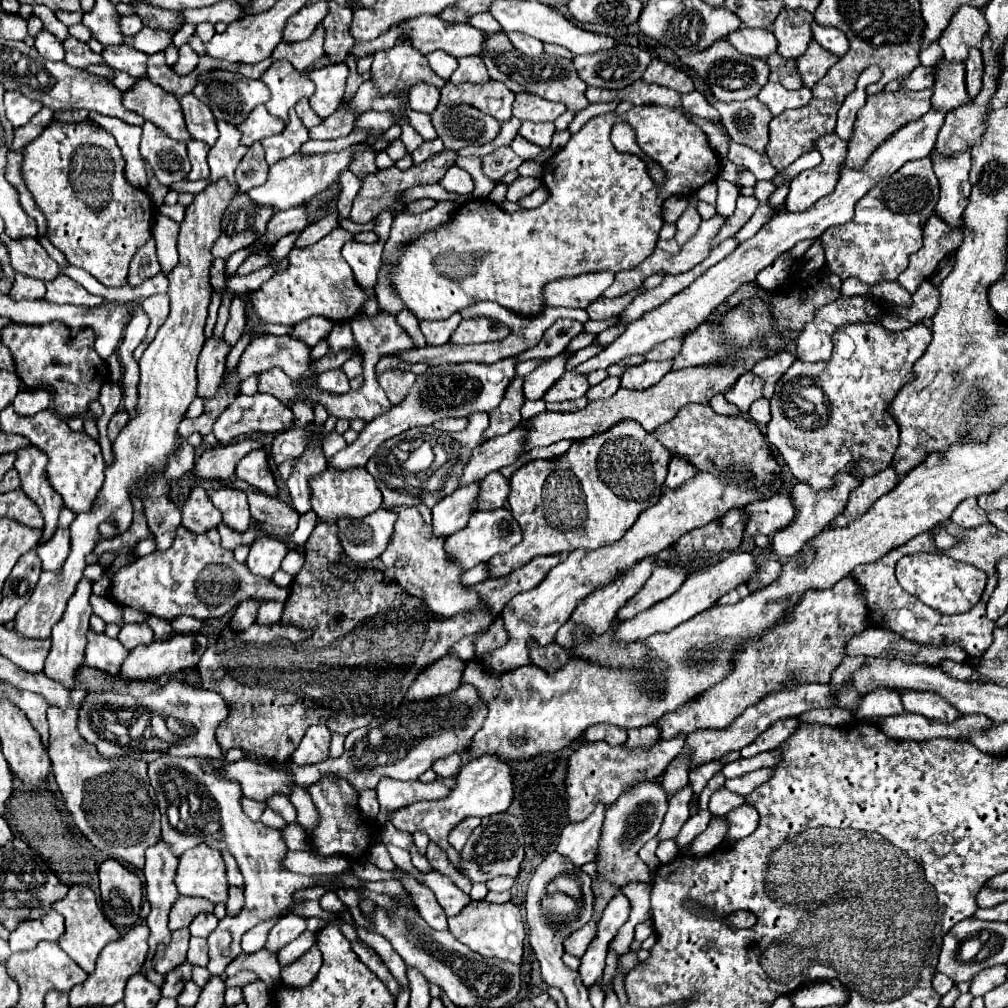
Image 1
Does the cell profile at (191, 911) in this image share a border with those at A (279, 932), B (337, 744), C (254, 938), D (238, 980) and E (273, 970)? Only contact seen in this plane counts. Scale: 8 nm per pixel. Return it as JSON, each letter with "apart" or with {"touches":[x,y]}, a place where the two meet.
{"A":"apart","B":"apart","C":"apart","D":"apart","E":"apart"}

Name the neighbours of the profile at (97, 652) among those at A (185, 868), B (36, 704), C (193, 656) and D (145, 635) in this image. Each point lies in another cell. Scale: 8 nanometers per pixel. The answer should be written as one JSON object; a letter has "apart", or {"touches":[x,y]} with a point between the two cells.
{"A":"apart","B":"apart","C":{"touches":[123,662]},"D":{"touches":[122,644]}}

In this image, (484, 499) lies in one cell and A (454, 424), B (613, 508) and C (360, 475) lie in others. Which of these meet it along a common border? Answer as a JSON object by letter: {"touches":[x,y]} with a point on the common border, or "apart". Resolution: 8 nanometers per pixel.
{"A":"apart","B":{"touches":[508,494]},"C":"apart"}

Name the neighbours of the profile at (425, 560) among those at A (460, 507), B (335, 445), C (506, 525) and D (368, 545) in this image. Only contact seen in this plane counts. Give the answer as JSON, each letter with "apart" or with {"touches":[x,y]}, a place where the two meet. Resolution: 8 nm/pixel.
{"A":{"touches":[431,526]},"B":"apart","C":{"touches":[450,556]},"D":{"touches":[392,530]}}

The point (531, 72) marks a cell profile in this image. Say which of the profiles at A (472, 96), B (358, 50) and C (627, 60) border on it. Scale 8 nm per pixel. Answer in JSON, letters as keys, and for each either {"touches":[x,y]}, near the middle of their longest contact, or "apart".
{"A":{"touches":[504,85]},"B":{"touches":[483,44]},"C":{"touches":[577,73]}}

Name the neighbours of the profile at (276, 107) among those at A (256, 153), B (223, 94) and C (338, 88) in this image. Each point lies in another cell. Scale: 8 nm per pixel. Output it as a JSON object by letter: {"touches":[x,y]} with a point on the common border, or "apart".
{"A":"apart","B":{"touches":[268,90]},"C":{"touches":[313,84]}}

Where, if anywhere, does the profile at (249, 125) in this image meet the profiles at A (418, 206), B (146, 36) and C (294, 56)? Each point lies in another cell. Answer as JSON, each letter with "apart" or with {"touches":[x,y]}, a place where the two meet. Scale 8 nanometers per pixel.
{"A":"apart","B":"apart","C":"apart"}

